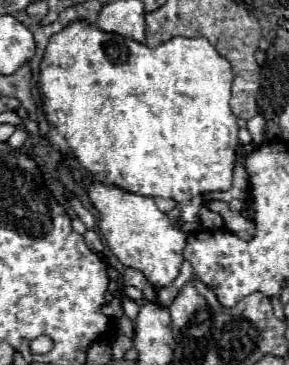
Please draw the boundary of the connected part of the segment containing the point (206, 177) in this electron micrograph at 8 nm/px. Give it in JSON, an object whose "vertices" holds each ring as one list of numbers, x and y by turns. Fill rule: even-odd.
{"vertices":[[73,21,69,23,63,31,55,33,49,39,49,45,45,49,43,61,39,65,39,89,41,95,45,97,43,101,43,113,47,121,59,131,59,135,67,141,71,147,73,155,85,167,89,173,93,173,97,179,103,183,115,185,123,191,137,193,137,195,149,195,149,197,165,197,165,199,175,199,177,203,187,203,195,195,201,193,211,193,211,191,227,191,231,187,231,177,233,177,233,161,235,161,235,145,237,145,237,117,229,109,229,99,231,99,231,83,233,83,233,71,231,65,225,57,217,53,217,49,201,37,187,39,187,37,173,37,167,43,149,49,143,43,137,43,133,39,121,37,117,33,105,33,97,29,95,25,87,21]]}

